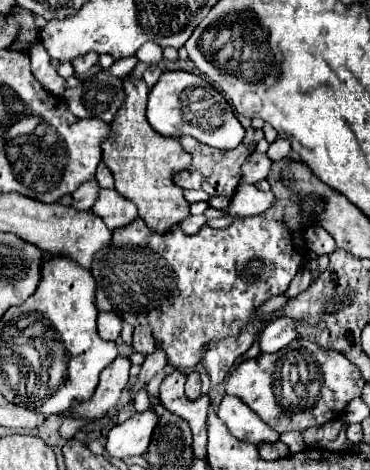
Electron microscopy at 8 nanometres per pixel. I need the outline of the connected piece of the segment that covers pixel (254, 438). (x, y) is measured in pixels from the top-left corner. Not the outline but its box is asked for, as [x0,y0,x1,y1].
[218,395,278,445]

